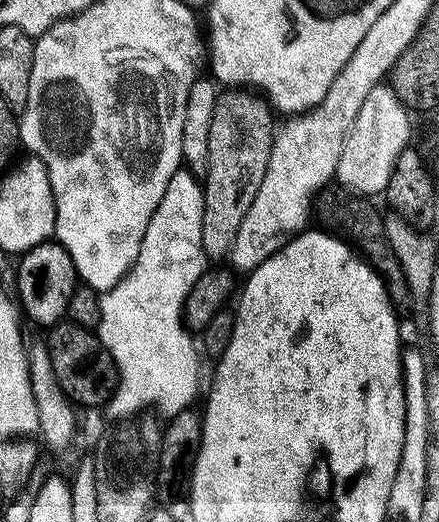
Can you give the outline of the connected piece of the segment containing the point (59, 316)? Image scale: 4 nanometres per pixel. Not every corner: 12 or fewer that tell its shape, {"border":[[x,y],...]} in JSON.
{"border":[[49,239],[19,258],[23,316],[65,320],[78,278],[70,255]]}

